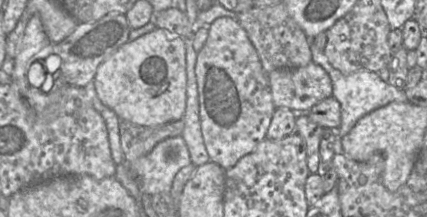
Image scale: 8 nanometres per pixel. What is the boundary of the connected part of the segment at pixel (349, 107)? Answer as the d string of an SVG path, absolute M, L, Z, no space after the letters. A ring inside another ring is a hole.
M311 44L312 62L323 67L332 81L332 97L336 98L341 106L341 124L339 136L344 137L354 127L356 122L366 114L383 107L391 102L408 102L404 90L398 89L381 79L376 72L360 70L351 74L344 74L334 68L328 61L323 50Z

